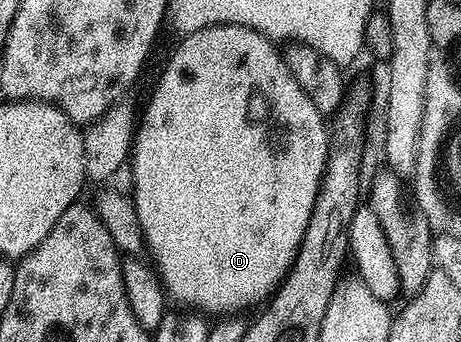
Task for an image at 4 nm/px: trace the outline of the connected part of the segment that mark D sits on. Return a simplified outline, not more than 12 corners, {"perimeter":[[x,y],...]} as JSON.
{"perimeter":[[182,35],[134,130],[172,303],[291,271],[329,126],[280,47]]}

